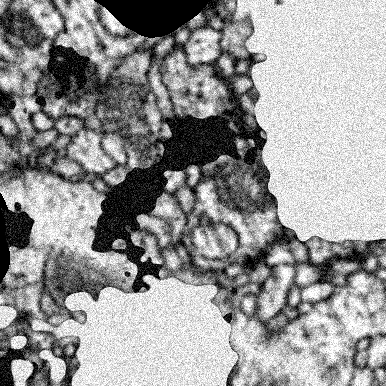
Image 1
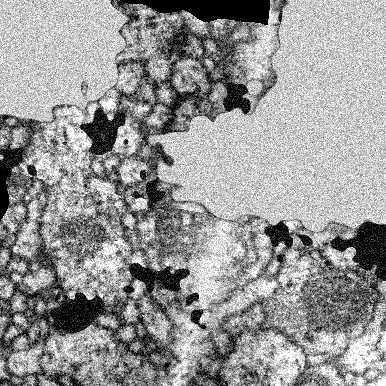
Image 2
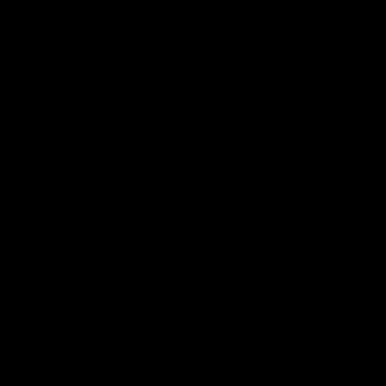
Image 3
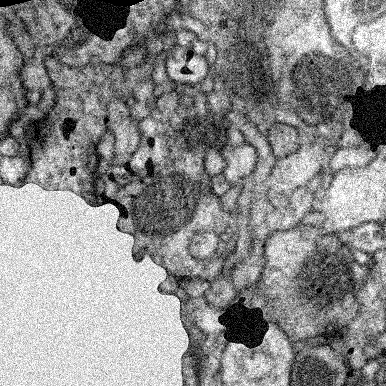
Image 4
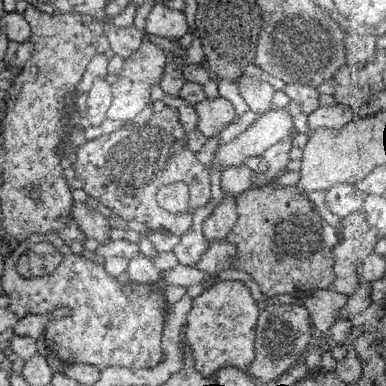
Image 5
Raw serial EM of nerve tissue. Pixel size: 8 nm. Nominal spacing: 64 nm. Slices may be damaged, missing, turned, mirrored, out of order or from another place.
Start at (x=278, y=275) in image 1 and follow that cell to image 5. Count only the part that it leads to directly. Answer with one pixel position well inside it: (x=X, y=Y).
(x=93, y=224)

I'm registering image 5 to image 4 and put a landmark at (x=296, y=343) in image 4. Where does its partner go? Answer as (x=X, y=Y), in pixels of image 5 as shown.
(x=263, y=301)

